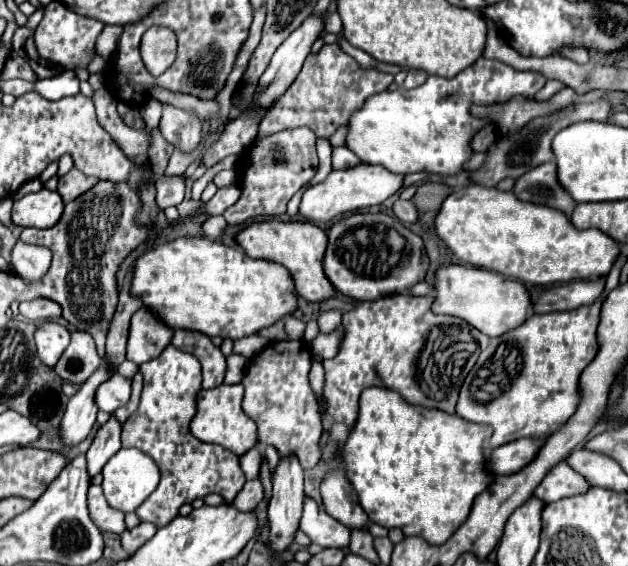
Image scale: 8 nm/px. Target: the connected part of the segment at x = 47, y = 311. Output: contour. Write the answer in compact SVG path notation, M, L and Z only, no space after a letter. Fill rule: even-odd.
M38 299L38 301L32 301L32 303L20 303L18 307L20 315L26 319L52 319L52 317L60 317L60 305L58 303L52 303L48 299Z

